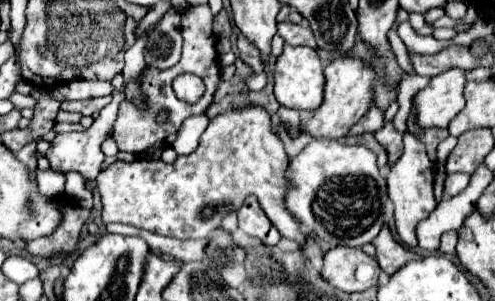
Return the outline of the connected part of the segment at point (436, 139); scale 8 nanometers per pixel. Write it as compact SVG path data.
M427 128L427 130L425 130L425 134L421 134L421 136L417 136L417 138L425 144L429 158L435 162L435 160L437 160L437 146L439 146L439 142L441 142L441 140L445 140L447 136L449 136L449 132L447 132L447 130Z

